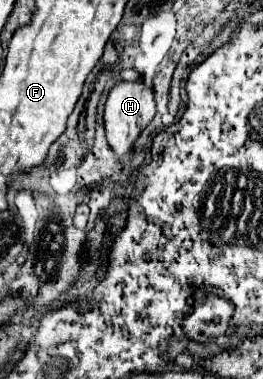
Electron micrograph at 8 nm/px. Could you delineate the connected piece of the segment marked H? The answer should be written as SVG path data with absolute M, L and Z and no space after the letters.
M144 79L136 81L120 81L116 83L106 101L104 111L104 125L106 125L106 137L110 147L116 155L132 155L132 145L138 139L140 131L154 119L156 115L156 101L154 101L154 89L144 83Z

